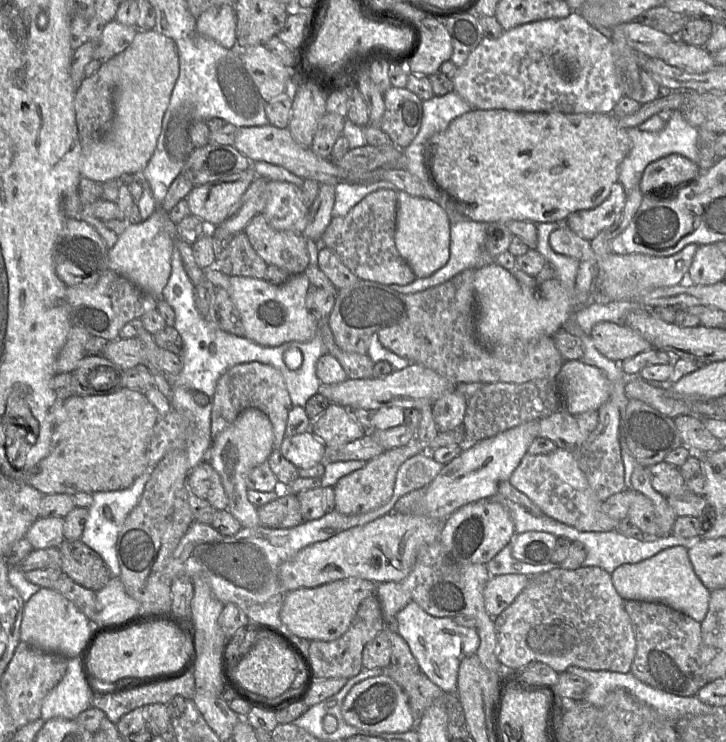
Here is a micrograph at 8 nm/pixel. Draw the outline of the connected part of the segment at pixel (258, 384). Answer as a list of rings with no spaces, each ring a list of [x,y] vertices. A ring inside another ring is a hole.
[[[248,362],[235,365],[228,369],[217,381],[213,407],[211,410],[211,437],[212,444],[214,439],[221,434],[235,419],[246,409],[256,408],[264,412],[270,419],[274,432],[274,449],[279,449],[285,438],[285,430],[287,425],[288,414],[293,405],[286,387],[285,380],[279,370],[271,365],[260,362]]]

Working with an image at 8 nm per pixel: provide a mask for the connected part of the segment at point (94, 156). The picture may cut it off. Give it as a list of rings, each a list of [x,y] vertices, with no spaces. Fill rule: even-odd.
[[[155,30],[138,31],[132,43],[107,62],[113,88],[114,116],[104,136],[82,148],[81,175],[99,183],[118,180],[126,174],[143,172],[156,148],[162,120],[179,76],[179,56],[175,42]]]

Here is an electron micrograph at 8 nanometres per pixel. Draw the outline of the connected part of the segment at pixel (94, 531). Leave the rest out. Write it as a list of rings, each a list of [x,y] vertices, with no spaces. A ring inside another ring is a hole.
[[[148,469],[128,488],[91,493],[93,496],[93,502],[88,508],[88,520],[85,524],[80,540],[95,550],[103,558],[110,570],[111,577],[119,577],[121,574],[121,568],[116,553],[118,533],[127,516],[140,501],[145,485],[150,477],[151,469]]]

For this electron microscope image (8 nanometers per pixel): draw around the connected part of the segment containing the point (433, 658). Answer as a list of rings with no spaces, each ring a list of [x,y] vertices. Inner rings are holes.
[[[411,601],[396,614],[397,632],[407,642],[421,671],[443,691],[457,694],[461,661],[477,653],[480,637],[476,628],[457,624],[452,617],[435,617]]]

